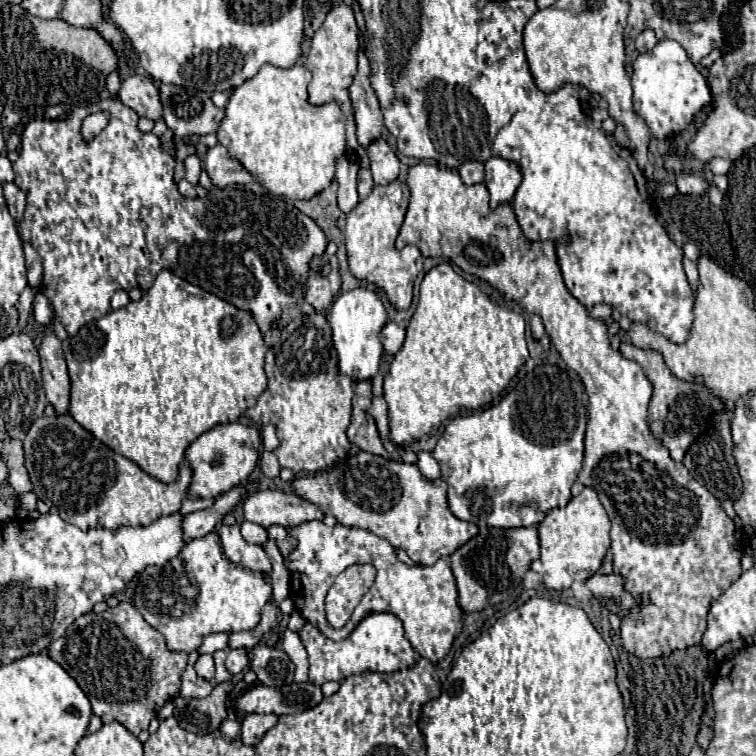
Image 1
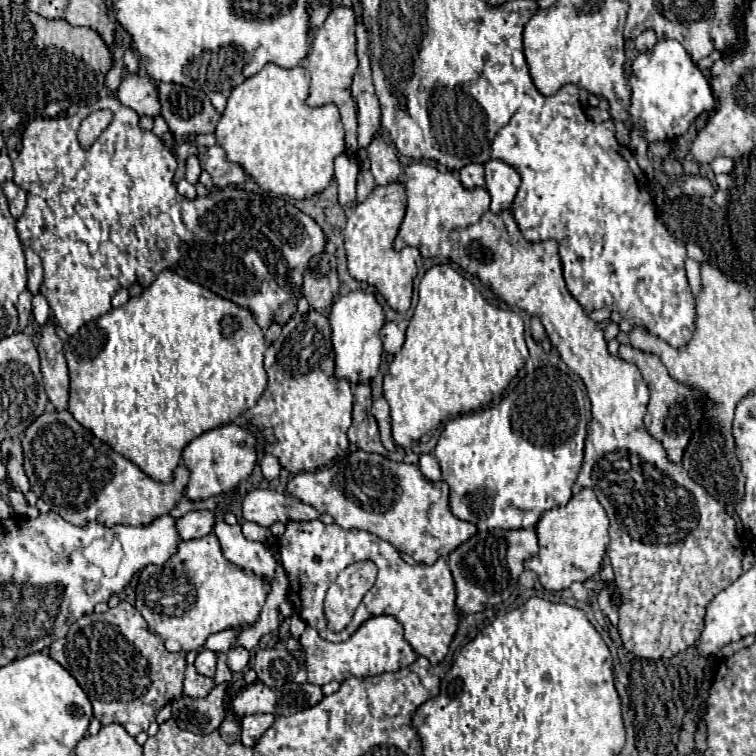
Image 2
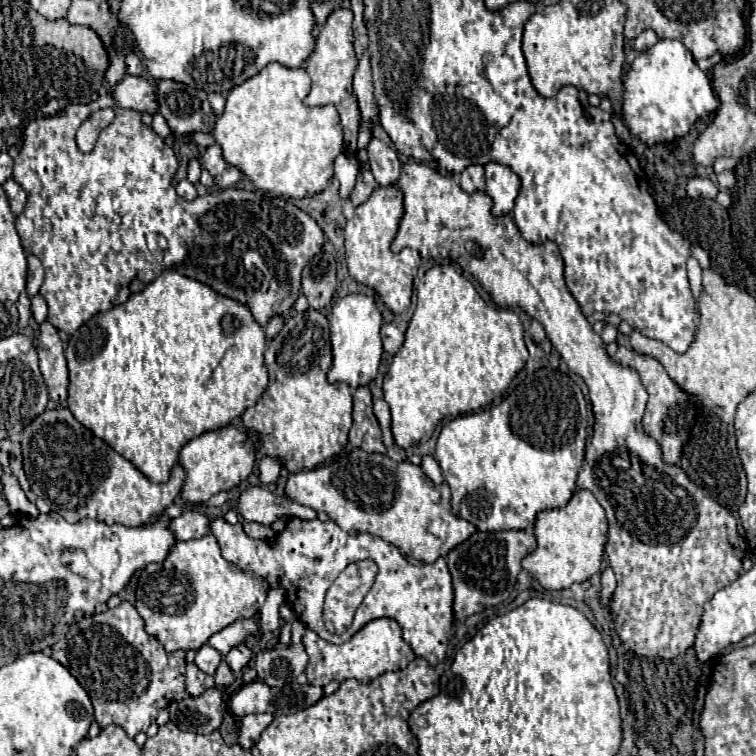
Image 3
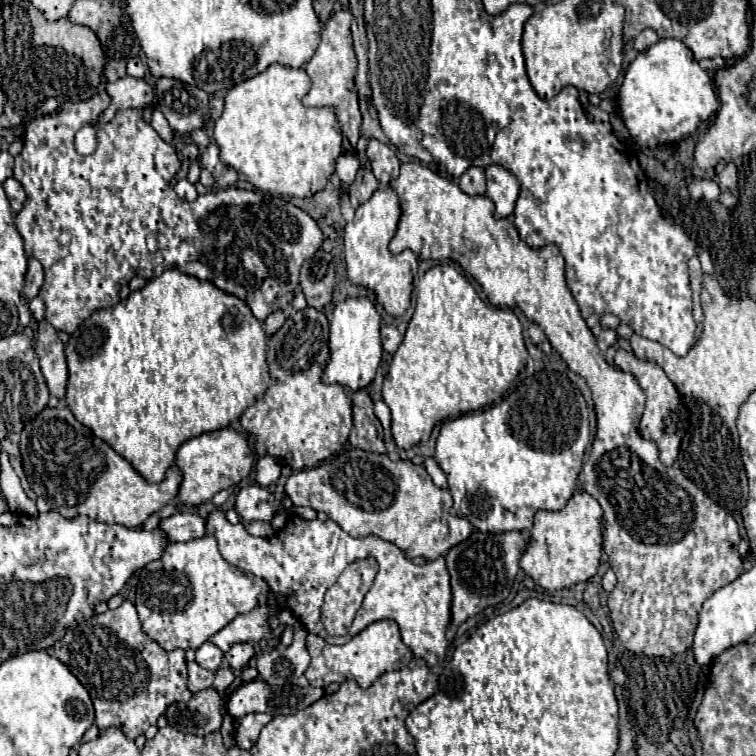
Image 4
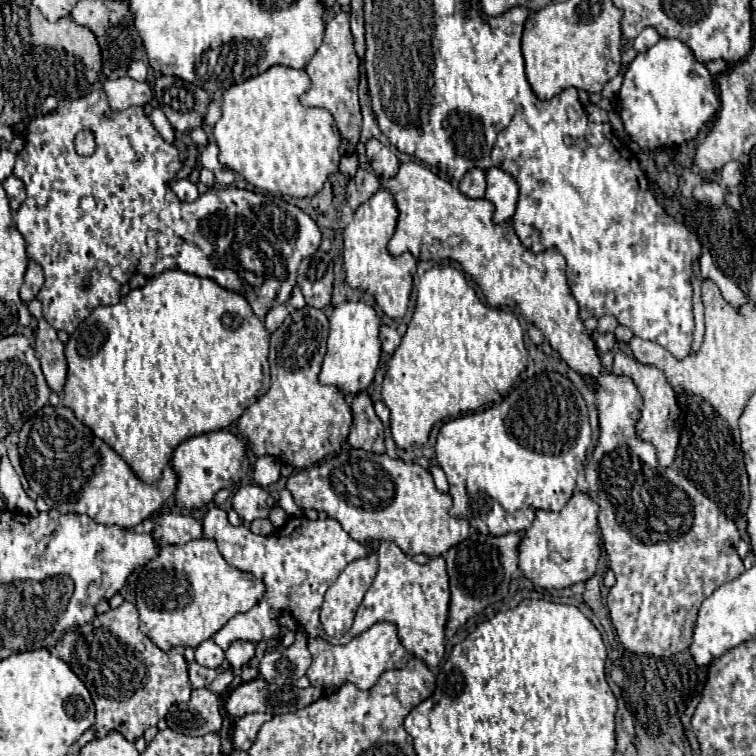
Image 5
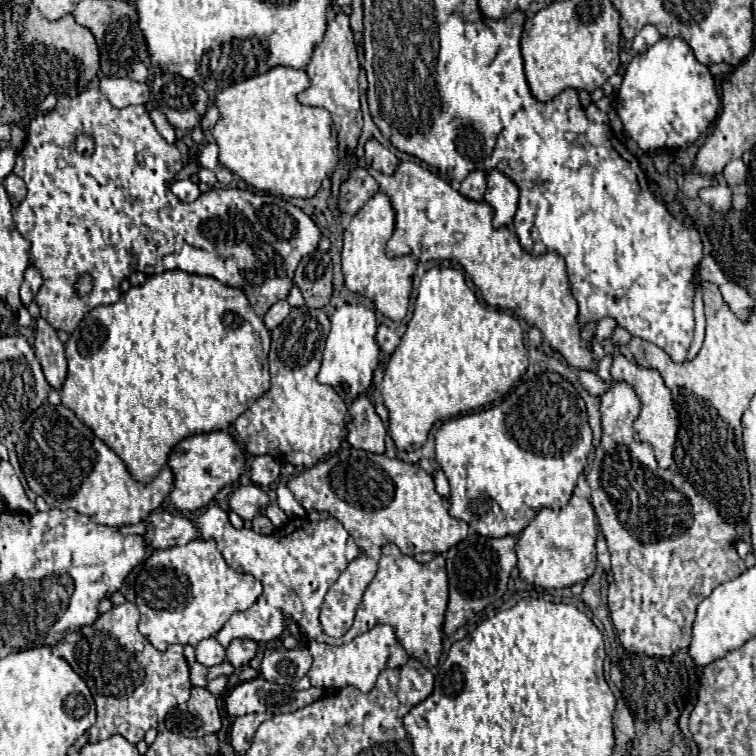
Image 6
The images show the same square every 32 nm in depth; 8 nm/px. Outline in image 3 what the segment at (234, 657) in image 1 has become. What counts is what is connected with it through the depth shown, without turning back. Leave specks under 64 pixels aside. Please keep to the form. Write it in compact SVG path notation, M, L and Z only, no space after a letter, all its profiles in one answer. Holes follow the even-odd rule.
M244 644L234 646L234 648L226 654L226 662L228 662L228 666L232 668L232 672L240 672L240 670L250 662L250 658L252 658L252 652L250 652L250 648L246 648Z

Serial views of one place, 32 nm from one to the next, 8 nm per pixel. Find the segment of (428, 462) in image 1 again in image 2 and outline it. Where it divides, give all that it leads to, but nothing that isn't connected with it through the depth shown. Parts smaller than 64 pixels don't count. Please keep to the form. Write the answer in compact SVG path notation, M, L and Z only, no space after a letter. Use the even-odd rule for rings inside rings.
M420 454L418 466L420 466L420 472L422 472L428 480L432 480L432 482L440 480L440 466L438 466L438 462L434 460L432 454Z

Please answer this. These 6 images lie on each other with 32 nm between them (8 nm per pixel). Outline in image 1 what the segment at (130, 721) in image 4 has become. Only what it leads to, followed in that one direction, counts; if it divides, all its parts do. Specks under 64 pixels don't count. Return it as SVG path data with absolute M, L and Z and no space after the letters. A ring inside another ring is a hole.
M120 602L116 608L108 608L102 614L88 612L80 616L62 638L54 640L48 646L48 656L78 682L82 692L92 702L94 714L100 716L104 724L120 720L120 724L124 724L136 736L140 734L140 730L148 730L152 716L158 714L166 700L172 700L178 694L180 676L188 664L188 654L168 650L164 636L154 630L128 602Z

